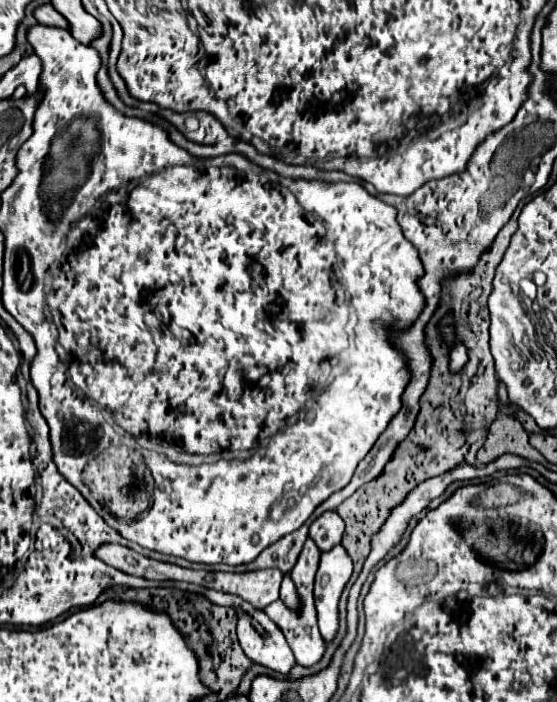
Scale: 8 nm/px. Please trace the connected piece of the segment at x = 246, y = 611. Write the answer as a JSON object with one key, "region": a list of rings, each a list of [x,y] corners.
{"region":[[[206,595],[212,603],[218,603],[218,605],[226,605],[226,607],[234,607],[236,605],[236,611],[238,611],[238,639],[240,639],[240,647],[244,649],[246,657],[256,663],[256,665],[262,665],[262,667],[268,667],[280,675],[288,675],[290,669],[294,667],[294,653],[292,649],[288,647],[282,631],[278,631],[278,625],[262,611],[262,609],[256,609],[252,607],[250,603],[242,601],[242,599],[230,599],[228,595]]]}

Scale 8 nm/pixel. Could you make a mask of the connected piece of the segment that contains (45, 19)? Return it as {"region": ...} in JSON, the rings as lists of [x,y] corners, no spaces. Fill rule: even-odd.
{"region":[[[42,5],[34,11],[34,17],[38,19],[38,23],[42,25],[50,25],[50,27],[62,27],[62,29],[70,29],[68,21],[64,15],[60,15],[52,5]]]}

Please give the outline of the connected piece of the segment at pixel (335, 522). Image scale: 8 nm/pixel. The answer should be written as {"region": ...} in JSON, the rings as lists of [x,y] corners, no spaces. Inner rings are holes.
{"region":[[[326,511],[310,525],[310,539],[318,545],[320,551],[330,551],[334,545],[340,543],[342,531],[342,517],[336,511]]]}

